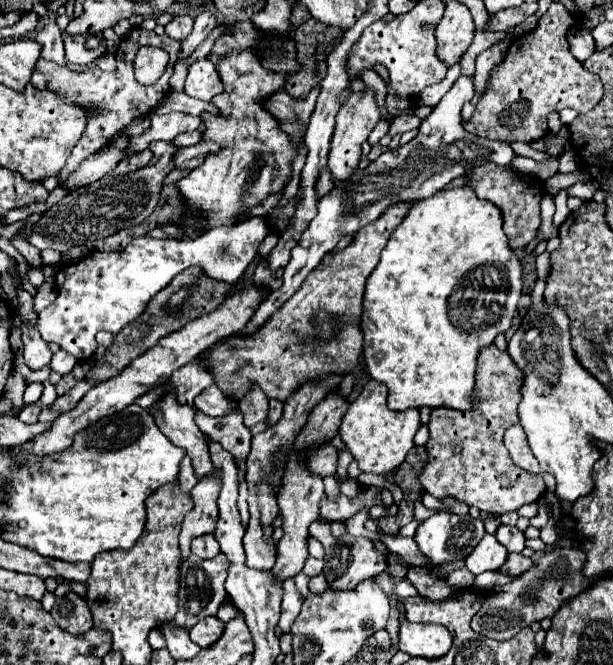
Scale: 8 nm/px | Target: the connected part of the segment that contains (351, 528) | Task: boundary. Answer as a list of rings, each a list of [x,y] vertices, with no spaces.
[[[364,508],[360,510],[360,514],[356,514],[354,518],[350,518],[350,522],[346,524],[348,526],[348,534],[352,536],[366,536],[366,528],[364,528],[364,522],[370,520],[370,508]]]

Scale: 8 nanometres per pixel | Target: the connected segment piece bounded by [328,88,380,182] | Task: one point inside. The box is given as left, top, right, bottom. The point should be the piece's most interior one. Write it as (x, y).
(353, 124)

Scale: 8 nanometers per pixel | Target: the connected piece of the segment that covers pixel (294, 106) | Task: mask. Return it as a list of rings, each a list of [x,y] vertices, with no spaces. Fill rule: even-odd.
[[[316,84],[308,98],[290,98],[284,90],[280,90],[280,94],[276,94],[276,98],[272,98],[272,102],[268,102],[268,110],[272,110],[272,114],[276,114],[276,118],[280,120],[300,120],[304,124],[310,122],[310,116],[314,112],[314,102],[318,98],[320,92],[320,84]]]

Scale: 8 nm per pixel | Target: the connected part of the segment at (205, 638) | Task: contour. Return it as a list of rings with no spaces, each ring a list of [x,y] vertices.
[[[212,616],[212,618],[204,618],[204,622],[198,622],[190,630],[190,638],[198,646],[206,648],[206,646],[214,644],[222,636],[222,632],[224,632],[224,622],[220,622],[220,618],[216,618],[216,616]]]

